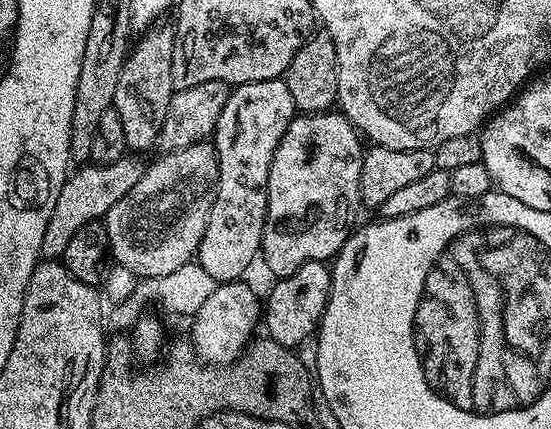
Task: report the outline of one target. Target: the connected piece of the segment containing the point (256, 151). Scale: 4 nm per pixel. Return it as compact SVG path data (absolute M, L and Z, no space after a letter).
M284 79L264 80L250 84L238 84L230 91L227 106L219 114L219 122L211 137L213 149L217 151L219 178L215 202L207 218L207 230L197 248L195 260L216 282L237 282L250 265L251 258L261 251L263 226L267 214L267 174L271 174L271 158L293 119L295 109L291 102L291 90L287 90Z

